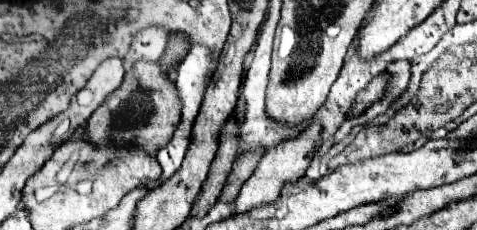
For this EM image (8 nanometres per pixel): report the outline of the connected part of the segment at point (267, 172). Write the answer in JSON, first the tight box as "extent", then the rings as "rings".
{"extent":[235,122,321,214],"rings":[[[313,122],[313,124],[309,124],[309,128],[299,138],[287,140],[287,142],[283,142],[283,146],[275,146],[275,150],[267,150],[267,154],[263,154],[263,158],[259,160],[253,176],[243,184],[243,188],[235,200],[237,214],[249,212],[257,206],[265,206],[265,204],[275,202],[281,196],[281,190],[285,188],[285,184],[299,182],[305,176],[305,170],[309,168],[313,154],[321,146],[319,134],[321,134],[321,128],[319,128],[319,124]]]}

